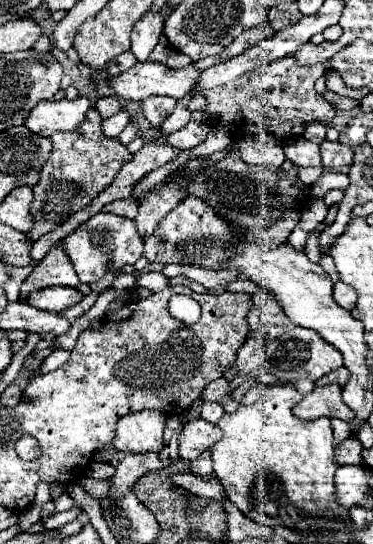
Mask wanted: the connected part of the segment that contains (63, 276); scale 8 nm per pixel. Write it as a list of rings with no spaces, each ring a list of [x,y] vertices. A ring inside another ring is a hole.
[[[61,247],[51,249],[33,267],[31,275],[25,279],[25,283],[21,287],[19,301],[27,303],[27,299],[33,291],[43,289],[43,287],[51,287],[51,285],[67,285],[67,287],[77,287],[79,285],[79,277],[77,277],[69,257],[65,255],[65,251]]]

